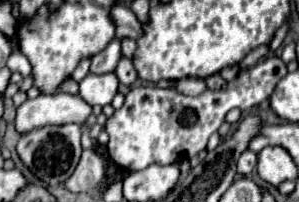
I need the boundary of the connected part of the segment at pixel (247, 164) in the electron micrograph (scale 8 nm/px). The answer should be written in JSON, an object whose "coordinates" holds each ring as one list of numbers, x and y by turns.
{"coordinates":[[251,150,243,152,241,158,237,160,237,172,239,172,241,176,247,176,255,166,257,166,257,154,251,152]]}

